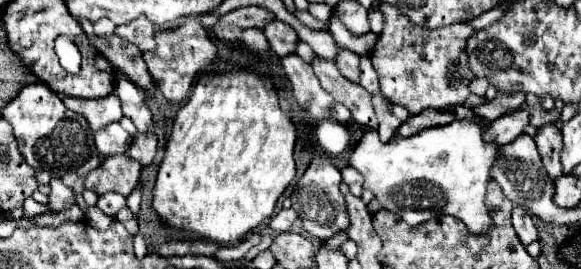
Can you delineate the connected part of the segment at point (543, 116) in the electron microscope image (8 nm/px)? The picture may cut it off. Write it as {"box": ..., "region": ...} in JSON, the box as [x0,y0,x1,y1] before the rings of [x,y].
{"box":[522,103,559,128],"region":[[[527,103],[522,105],[522,108],[527,108],[529,113],[531,114],[530,124],[539,128],[545,124],[557,121],[559,118],[559,112],[557,110],[545,111],[539,110],[538,106],[529,106]]]}

